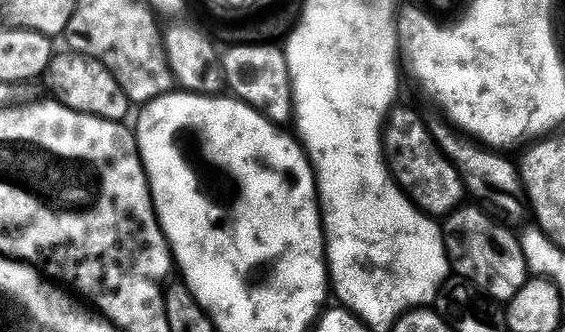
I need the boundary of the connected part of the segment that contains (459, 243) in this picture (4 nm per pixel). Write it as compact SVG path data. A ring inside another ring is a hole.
M468 208L456 209L442 221L449 266L457 278L475 285L493 302L507 303L530 279L526 259L523 257L521 238L512 234L515 232L509 226L495 221L483 208Z

